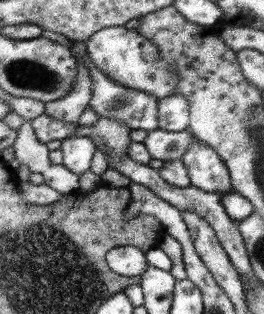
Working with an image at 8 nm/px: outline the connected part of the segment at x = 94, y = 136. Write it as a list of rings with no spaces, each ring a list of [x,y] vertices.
[[[98,116],[98,119],[90,126],[77,126],[75,128],[76,136],[88,136],[92,142],[102,142],[108,152],[116,158],[126,156],[126,148],[131,140],[128,137],[131,128],[126,127],[124,123],[116,119]]]

